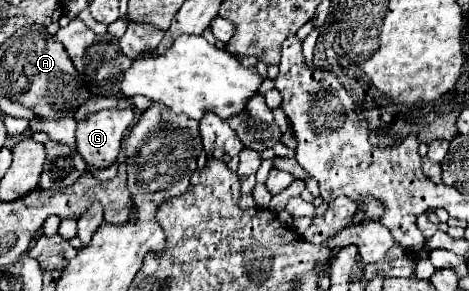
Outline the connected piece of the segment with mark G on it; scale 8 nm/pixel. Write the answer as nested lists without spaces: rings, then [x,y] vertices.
[[[99,110],[77,124],[77,152],[89,166],[107,168],[121,150],[121,140],[133,122],[133,110]]]

